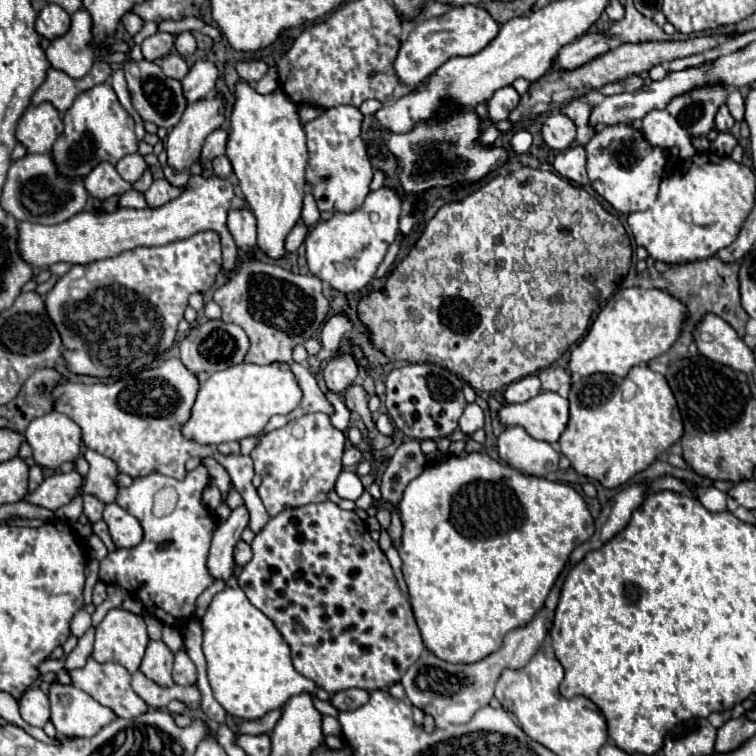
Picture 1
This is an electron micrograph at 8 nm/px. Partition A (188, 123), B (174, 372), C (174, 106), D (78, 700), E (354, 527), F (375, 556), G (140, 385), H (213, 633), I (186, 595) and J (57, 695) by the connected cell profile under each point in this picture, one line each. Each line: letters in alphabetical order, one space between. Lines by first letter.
A
B G
C
D J
E F
H
I

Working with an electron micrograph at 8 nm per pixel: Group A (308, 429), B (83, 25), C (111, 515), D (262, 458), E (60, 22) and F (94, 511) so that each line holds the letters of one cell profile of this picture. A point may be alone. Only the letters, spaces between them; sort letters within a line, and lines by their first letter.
A D
B
C
E
F

